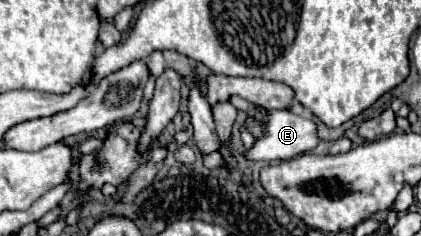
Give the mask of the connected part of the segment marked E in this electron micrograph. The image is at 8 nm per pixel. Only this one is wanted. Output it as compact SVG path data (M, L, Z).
M236 95L230 97L230 103L236 109L240 109L240 111L244 111L248 115L254 115L258 121L266 121L266 135L262 139L258 139L250 151L246 151L248 159L268 161L268 163L270 161L284 161L284 159L292 159L292 157L310 153L320 143L320 139L318 139L318 127L308 117L300 117L300 115L294 115L290 111L266 111L266 113L260 113L260 111L254 109L252 103L248 103L248 101L244 101L244 99L236 97Z

